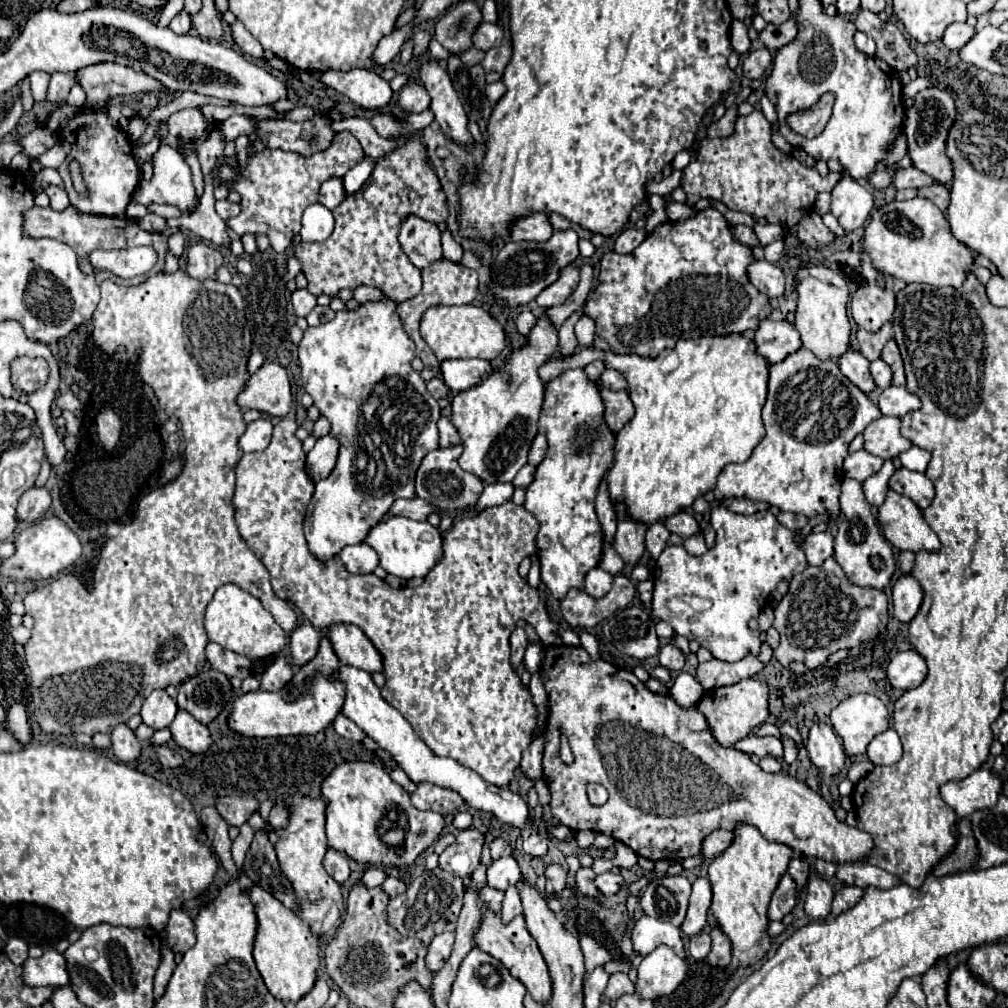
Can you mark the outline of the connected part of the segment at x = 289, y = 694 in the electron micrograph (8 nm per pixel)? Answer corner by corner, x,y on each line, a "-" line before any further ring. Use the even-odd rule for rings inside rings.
323,638
317,656
301,666
293,680
281,692
247,692
235,698
233,708
227,716
227,726
239,736
247,738
277,738
277,736
311,736
325,730
345,700
345,684
329,682
325,676
339,668
337,656
333,656
333,648
329,648
329,640

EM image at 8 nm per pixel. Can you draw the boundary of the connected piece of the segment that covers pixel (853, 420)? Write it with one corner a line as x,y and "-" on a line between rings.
805,348
797,350
769,368
769,394
763,406
765,438
747,462
723,468
715,486
715,500
743,496
809,518
823,512
839,514
841,466
847,446
877,416
881,410
841,374
835,362
821,362

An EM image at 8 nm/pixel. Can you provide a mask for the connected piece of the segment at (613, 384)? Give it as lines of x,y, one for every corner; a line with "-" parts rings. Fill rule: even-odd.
607,368
601,374
601,386
603,388
609,388
609,390
625,390
627,388
625,378
617,370
613,370
613,368

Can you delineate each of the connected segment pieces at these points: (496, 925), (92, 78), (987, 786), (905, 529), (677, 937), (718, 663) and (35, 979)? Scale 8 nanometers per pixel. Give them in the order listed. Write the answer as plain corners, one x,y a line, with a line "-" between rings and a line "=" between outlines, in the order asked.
481,908
481,924
479,924
477,932
473,934
473,942
475,942
477,948
487,952
489,956
503,962
503,966
511,972
511,976
517,978
519,982
523,982
523,986
533,996
533,1000
537,1000
537,1002
549,1000
549,996
551,996
549,970
547,970
545,960
543,960
543,956
541,956
541,952
537,948
537,942
529,934
529,930
525,926
525,918
521,914
505,924
501,914
497,914
497,912
489,910
489,908
=
95,64
77,72
77,82
87,94
87,106
95,108
99,100
113,96
127,96
139,92
161,92
163,84
157,84
145,72
137,72
121,64
=
979,768
959,782
947,782
941,786
941,796
959,816
971,816
975,810
995,806
1001,788
1003,778
997,772
991,774
991,770
=
889,490
885,504
879,506
877,520
883,528
885,538
897,550
909,550
915,554
921,550
925,552
941,550
937,534
929,528
917,504
913,504
905,496
897,496
897,492
893,490
=
643,914
637,920
631,940
633,940
633,950
643,954
643,956
653,952
659,944
667,944
679,956
685,956
683,942
681,942
681,930
673,928
673,924
665,924
665,922
657,920
657,918
651,918
647,914
=
747,654
745,658
737,662
723,662
723,660
709,660
705,664
697,666
697,680
703,684
705,690
719,688
719,686
731,686
745,678
757,676
765,664
759,660
759,654
=
55,948
45,950
41,958
29,958
23,964
25,984
29,986
65,986
69,984
67,960

